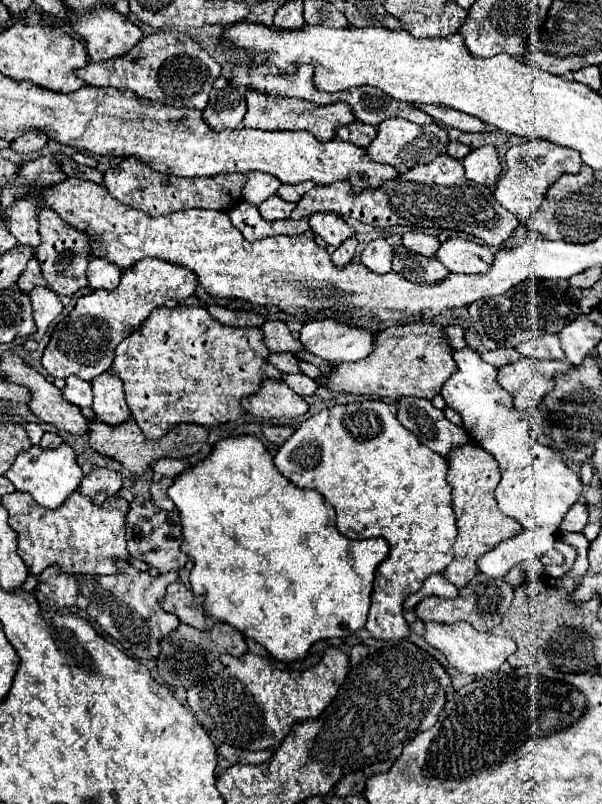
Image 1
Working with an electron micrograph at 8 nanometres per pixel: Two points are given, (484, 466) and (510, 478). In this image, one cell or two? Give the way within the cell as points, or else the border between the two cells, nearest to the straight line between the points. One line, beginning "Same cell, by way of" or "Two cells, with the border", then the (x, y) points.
Two cells, with the border (471, 439), (475, 440), (497, 460), (501, 470), (501, 480), (495, 489), (494, 496), (501, 513), (516, 519), (521, 524), (520, 532)

